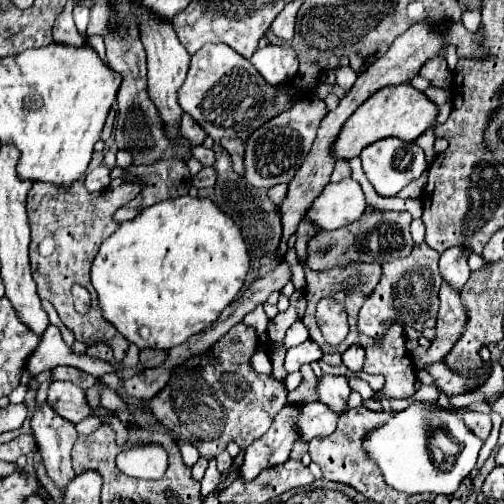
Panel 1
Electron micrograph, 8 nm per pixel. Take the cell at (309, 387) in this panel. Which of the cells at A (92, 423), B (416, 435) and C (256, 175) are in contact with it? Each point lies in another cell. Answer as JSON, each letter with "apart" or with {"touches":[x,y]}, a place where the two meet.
{"A":"apart","B":"apart","C":"apart"}

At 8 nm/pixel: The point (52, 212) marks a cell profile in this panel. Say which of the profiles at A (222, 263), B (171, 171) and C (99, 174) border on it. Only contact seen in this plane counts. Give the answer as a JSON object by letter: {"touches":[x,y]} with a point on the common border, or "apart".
{"A":{"touches":[96,291]},"B":{"touches":[124,205]},"C":{"touches":[91,190]}}

